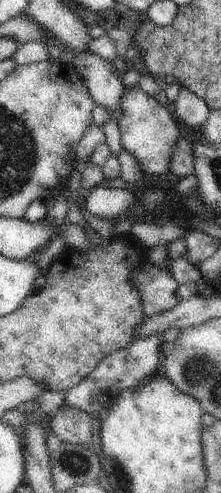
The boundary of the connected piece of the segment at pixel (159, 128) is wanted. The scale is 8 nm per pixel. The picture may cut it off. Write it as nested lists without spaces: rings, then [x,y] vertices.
[[[139,86],[124,87],[121,96],[123,117],[118,120],[121,132],[121,141],[124,149],[134,154],[141,162],[144,174],[155,176],[164,174],[169,170],[171,152],[175,149],[177,138],[184,134],[182,126],[175,121],[173,114]]]

